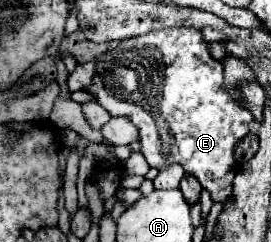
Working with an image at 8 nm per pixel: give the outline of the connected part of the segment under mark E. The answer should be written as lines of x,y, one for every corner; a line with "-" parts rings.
183,27
159,29
155,33
131,37
123,43
113,43
109,51
95,61
97,79
93,77
85,91
91,93
95,103
105,107
111,117
127,117
137,127
141,153
149,167
163,171
165,167
179,163
185,169
185,175
193,175
201,187
209,191
213,201
225,205
227,201
233,201
233,177
237,169
237,161
233,157
235,145
249,135
253,115
235,103
223,89
223,65
215,61
207,49
209,47
203,43
197,29

